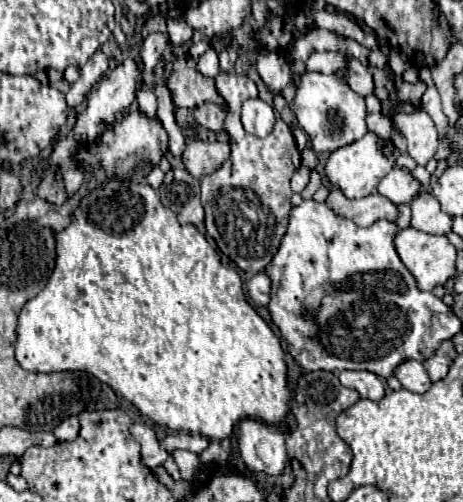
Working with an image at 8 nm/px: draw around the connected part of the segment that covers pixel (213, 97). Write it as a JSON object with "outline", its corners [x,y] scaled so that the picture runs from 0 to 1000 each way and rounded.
{"outline":[[[408,110],[374,114],[365,125],[369,153],[361,161],[361,173],[374,189],[378,209],[378,233],[387,253],[400,269],[417,265],[417,233],[413,217],[438,201],[464,201],[482,205],[482,197],[464,181],[464,161],[451,153],[438,153],[425,137],[417,137],[417,118]]]}

